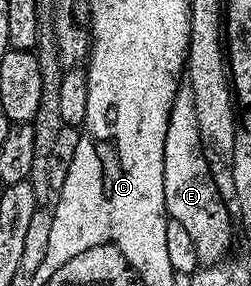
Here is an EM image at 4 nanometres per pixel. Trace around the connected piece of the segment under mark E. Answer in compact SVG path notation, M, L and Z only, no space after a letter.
M191 90L176 93L176 101L170 114L170 122L164 139L164 210L174 222L182 222L182 227L194 241L194 250L198 250L201 265L216 264L229 255L228 247L232 244L232 216L228 213L229 201L224 199L206 162L202 150L202 134L198 130L198 114L194 110L194 94Z

